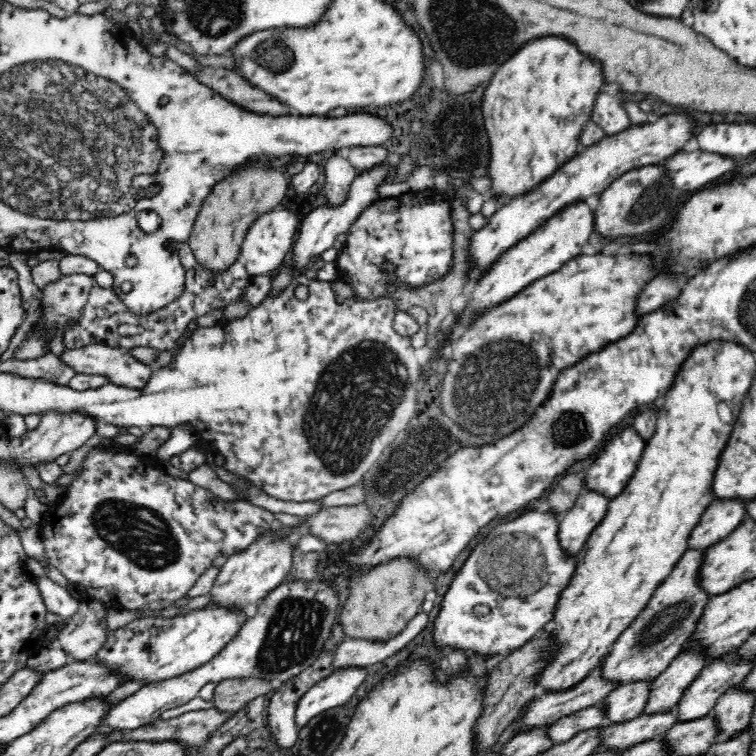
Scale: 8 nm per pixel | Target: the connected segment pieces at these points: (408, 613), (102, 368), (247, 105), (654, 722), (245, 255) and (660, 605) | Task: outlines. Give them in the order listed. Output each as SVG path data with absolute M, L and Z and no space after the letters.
M410 556L392 558L384 564L370 567L351 586L350 596L342 606L339 623L348 634L346 638L385 641L395 637L420 612L425 598L434 594L436 576L436 572L421 566L419 560Z
M89 344L80 348L64 348L55 357L75 374L97 374L110 377L110 382L132 391L146 386L153 367L134 360L118 347Z
M202 67L201 71L194 76L199 82L222 95L225 100L236 104L246 111L272 117L296 114L296 112L290 110L288 104L280 102L276 96L268 94L262 89L251 87L248 81L233 70Z
M678 707L658 712L642 713L640 716L621 723L606 725L600 730L602 744L599 749L620 748L626 750L638 742L662 737L678 721Z
M280 208L269 210L264 214L259 214L245 234L245 239L241 244L241 251L244 265L252 277L265 275L273 268L281 266L286 255L292 251L294 236L298 232L301 219L296 212L290 208Z
M688 548L684 552L664 582L654 590L642 612L614 641L602 668L604 677L618 684L642 679L654 680L682 652L684 642L696 631L698 620L702 618L702 612L711 598L700 578L704 562L705 551Z

